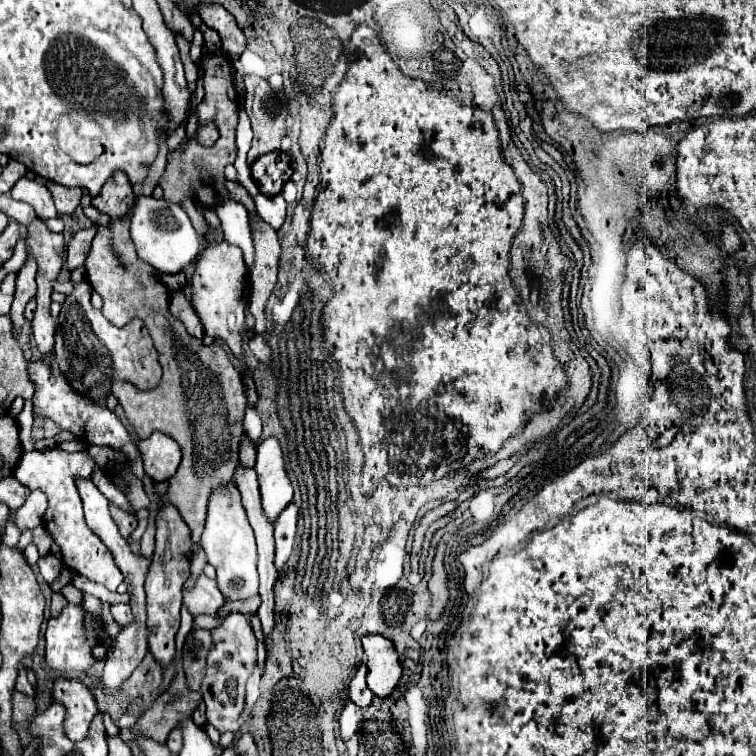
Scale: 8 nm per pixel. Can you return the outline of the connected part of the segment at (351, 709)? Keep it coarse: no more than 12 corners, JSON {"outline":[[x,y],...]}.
{"outline":[[351,701],[339,715],[341,739],[351,739],[363,709]]}

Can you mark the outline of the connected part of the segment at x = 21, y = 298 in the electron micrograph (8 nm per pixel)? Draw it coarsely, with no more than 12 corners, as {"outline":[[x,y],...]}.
{"outline":[[27,259],[17,277],[11,305],[13,329],[25,323],[25,305],[33,299],[37,285],[35,259]]}

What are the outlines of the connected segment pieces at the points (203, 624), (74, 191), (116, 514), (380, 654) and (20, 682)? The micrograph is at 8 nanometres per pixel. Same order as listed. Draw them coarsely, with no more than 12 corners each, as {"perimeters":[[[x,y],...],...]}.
{"perimeters":[[[211,615],[193,617],[193,629],[211,629],[221,619]],[[55,181],[45,187],[53,195],[61,215],[73,215],[81,201],[79,187],[65,187]],[[111,505],[115,519],[125,539],[137,527],[137,519]],[[365,635],[367,687],[389,697],[403,671],[395,645]],[[19,665],[19,677],[15,689],[33,697],[35,693],[23,665]]]}

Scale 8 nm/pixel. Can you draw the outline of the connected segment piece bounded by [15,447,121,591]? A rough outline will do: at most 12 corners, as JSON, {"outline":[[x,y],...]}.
{"outline":[[59,447],[23,453],[15,477],[47,495],[43,525],[67,569],[115,591],[121,571],[77,491],[97,463]]}

